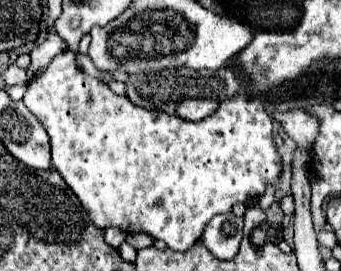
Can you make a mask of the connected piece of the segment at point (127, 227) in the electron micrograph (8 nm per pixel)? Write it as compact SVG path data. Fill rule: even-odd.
M71 51L57 55L51 65L47 67L47 71L29 83L27 93L23 97L23 103L27 105L27 109L31 113L35 113L35 117L45 125L49 137L51 137L51 153L53 153L53 167L61 173L61 177L65 177L65 181L69 183L69 187L73 189L73 193L77 195L77 199L81 201L81 205L85 207L87 215L91 217L91 221L105 229L105 227L117 227L125 233L147 233L153 239L161 239L167 243L169 249L175 251L187 251L193 243L197 243L201 239L201 229L205 229L205 221L209 221L211 217L219 215L219 213L229 213L231 207L235 203L249 203L253 199L259 199L265 195L267 185L277 187L279 183L279 175L281 175L281 157L277 153L277 147L273 143L273 119L269 117L269 113L265 111L263 103L259 97L249 97L243 91L239 91L237 95L233 95L231 99L225 99L209 117L205 117L203 121L185 121L177 115L167 115L163 111L149 111L143 107L133 105L125 95L117 95L113 93L103 81L85 75L81 69L77 69L75 65L75 55Z

